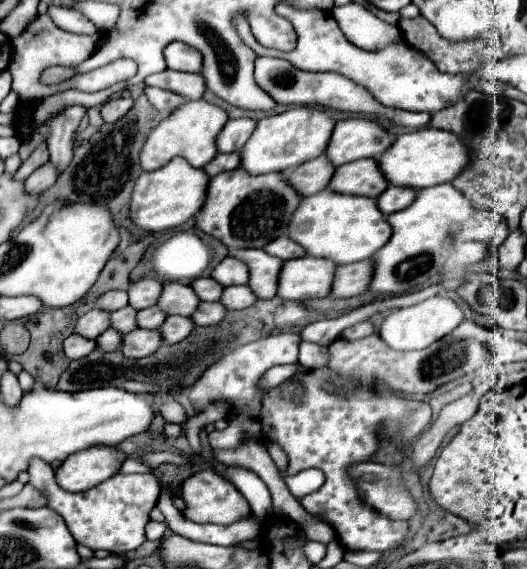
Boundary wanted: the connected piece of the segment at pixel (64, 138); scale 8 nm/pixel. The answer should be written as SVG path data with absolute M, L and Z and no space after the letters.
M72 106L48 122L50 138L46 140L46 144L50 150L50 162L56 166L58 174L62 174L72 160L74 132L78 130L84 114L86 114L84 106Z

